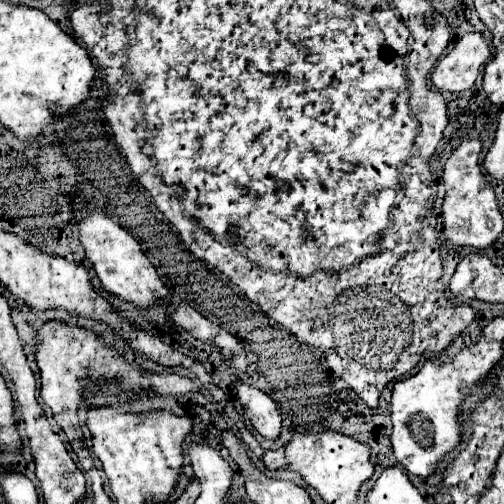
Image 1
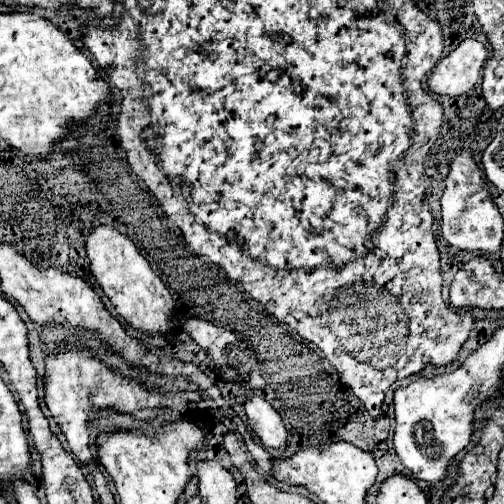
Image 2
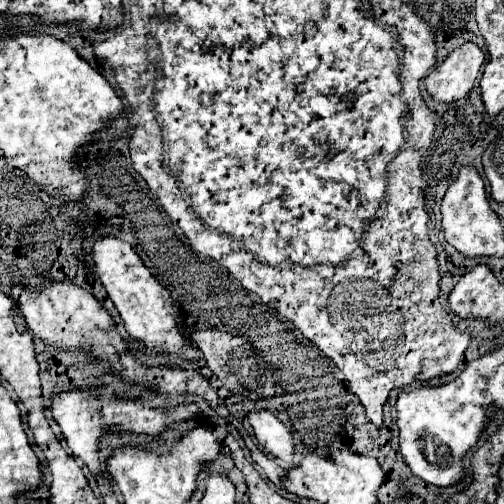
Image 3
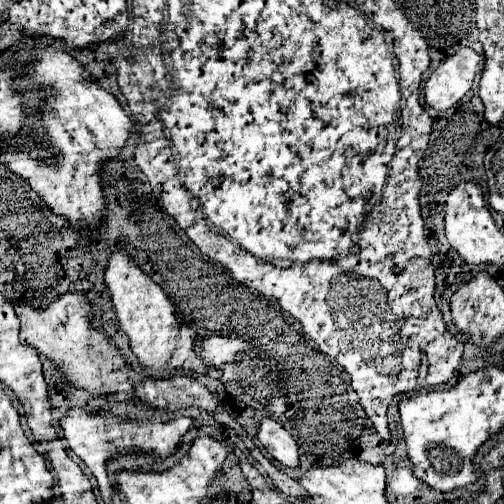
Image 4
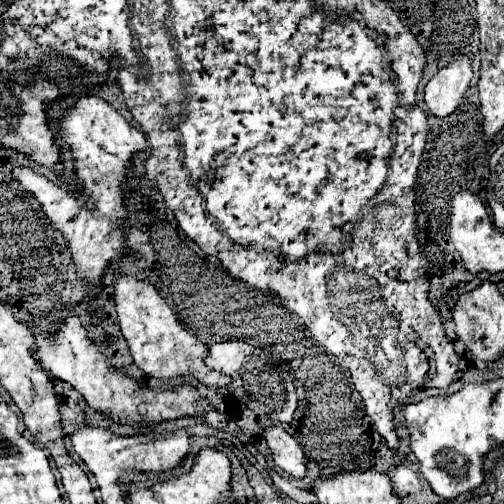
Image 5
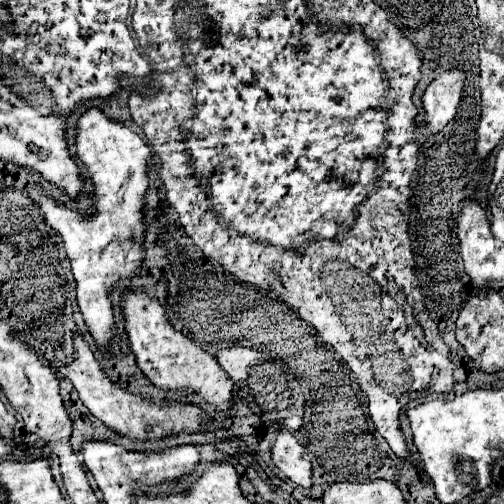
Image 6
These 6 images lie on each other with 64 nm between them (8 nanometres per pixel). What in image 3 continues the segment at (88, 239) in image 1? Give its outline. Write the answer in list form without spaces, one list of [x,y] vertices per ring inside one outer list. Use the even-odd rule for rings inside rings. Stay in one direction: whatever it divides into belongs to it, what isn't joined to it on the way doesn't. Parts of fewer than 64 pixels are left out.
[[[98,236],[90,256],[94,260],[94,272],[98,274],[102,286],[108,292],[108,298],[114,302],[128,334],[134,340],[138,340],[144,348],[154,352],[166,350],[182,358],[200,358],[200,352],[194,346],[190,346],[190,342],[180,334],[180,326],[176,320],[178,308],[174,306],[168,290],[150,274],[142,258],[134,252],[134,248],[128,242],[114,236]]]

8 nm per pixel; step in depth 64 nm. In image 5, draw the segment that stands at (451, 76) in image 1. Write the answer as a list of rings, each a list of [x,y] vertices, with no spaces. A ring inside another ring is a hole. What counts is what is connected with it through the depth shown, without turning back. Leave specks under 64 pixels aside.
[[[460,56],[450,62],[446,68],[438,70],[424,90],[424,102],[434,116],[448,116],[456,110],[462,96],[470,88],[472,82],[472,58]]]

